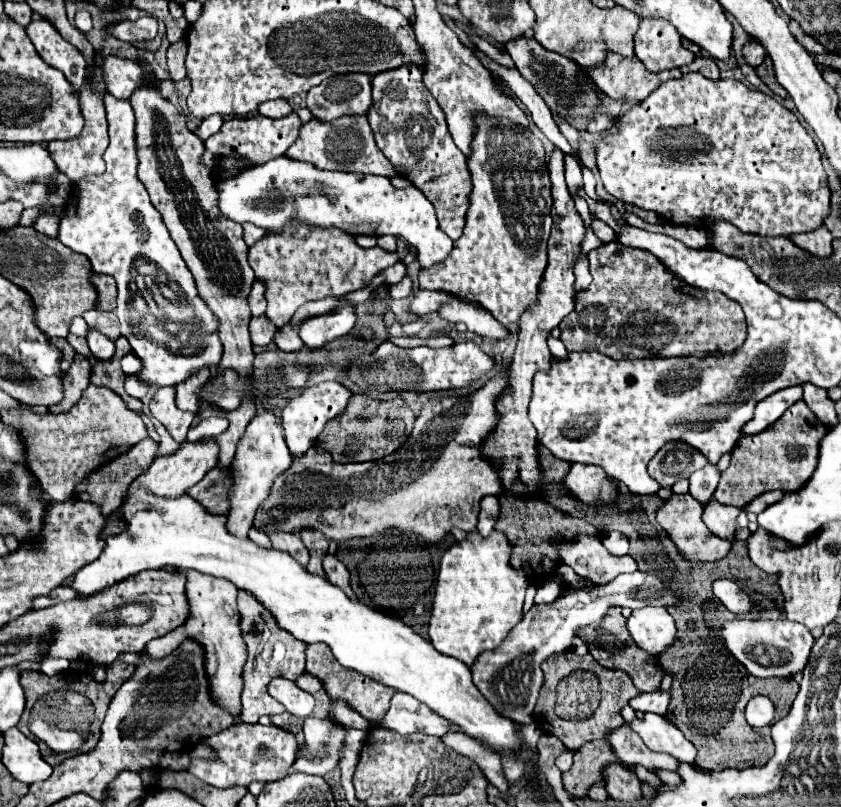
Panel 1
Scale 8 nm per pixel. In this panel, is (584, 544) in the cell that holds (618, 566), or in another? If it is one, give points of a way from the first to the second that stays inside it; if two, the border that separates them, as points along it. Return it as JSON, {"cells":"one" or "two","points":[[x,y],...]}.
{"cells":"one","points":[[602,554]]}

